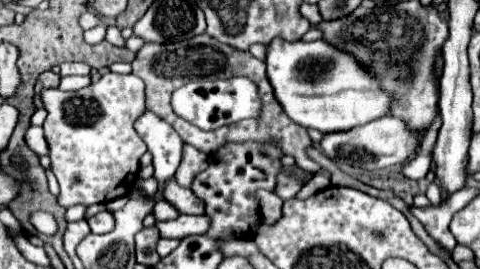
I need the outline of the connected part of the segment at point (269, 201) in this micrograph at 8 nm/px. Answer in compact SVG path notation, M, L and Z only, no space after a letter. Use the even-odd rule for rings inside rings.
M259 189L256 196L260 199L263 223L273 225L282 216L284 201L275 193L264 189Z

